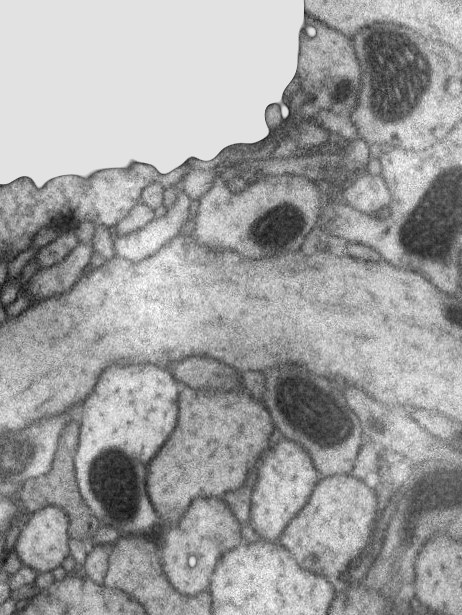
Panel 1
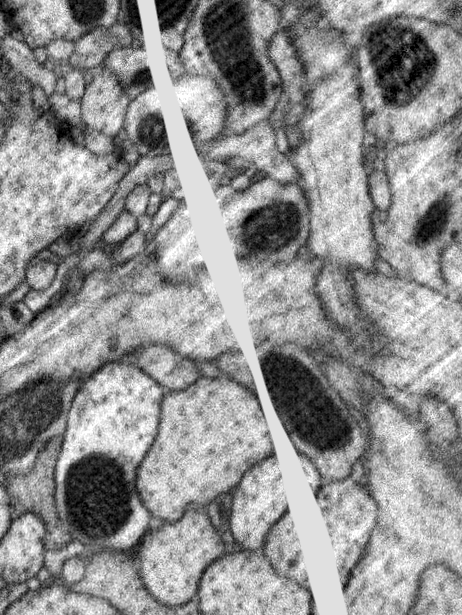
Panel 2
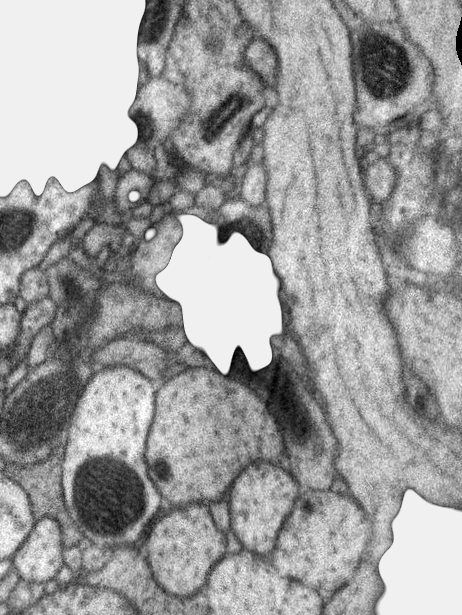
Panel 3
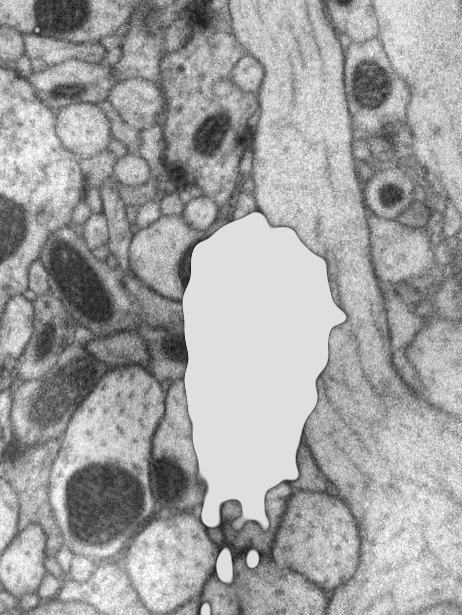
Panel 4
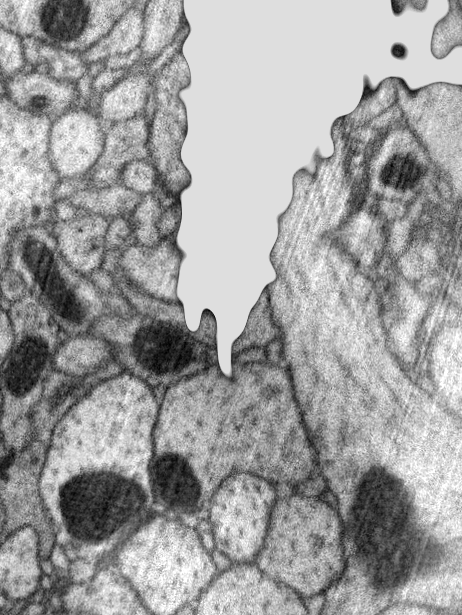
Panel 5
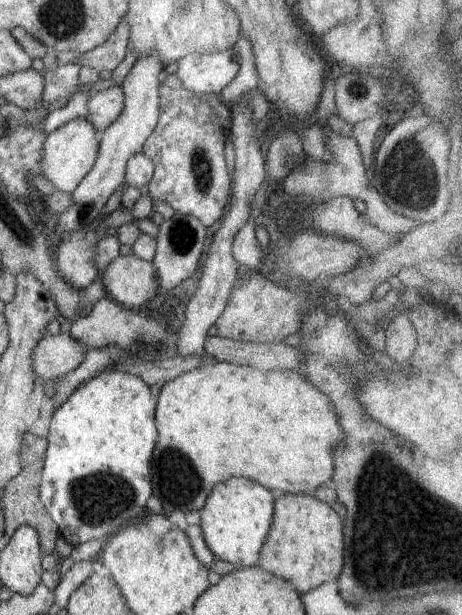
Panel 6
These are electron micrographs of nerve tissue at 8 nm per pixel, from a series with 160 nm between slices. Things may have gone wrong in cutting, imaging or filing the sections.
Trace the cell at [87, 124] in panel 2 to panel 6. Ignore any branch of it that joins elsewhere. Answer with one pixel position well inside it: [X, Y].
[69, 153]

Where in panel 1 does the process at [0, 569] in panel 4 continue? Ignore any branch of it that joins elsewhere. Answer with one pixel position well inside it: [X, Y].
[42, 544]

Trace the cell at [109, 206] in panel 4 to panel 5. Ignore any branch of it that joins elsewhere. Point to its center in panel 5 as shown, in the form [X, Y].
[206, 329]

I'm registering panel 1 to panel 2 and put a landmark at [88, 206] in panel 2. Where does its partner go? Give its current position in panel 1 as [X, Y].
[91, 201]

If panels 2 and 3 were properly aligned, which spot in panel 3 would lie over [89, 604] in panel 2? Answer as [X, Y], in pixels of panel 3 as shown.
[111, 592]

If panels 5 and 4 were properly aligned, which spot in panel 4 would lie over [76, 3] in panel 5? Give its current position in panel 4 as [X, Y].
[69, 0]

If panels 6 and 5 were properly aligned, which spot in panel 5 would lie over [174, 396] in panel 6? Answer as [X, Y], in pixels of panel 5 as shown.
[176, 400]

